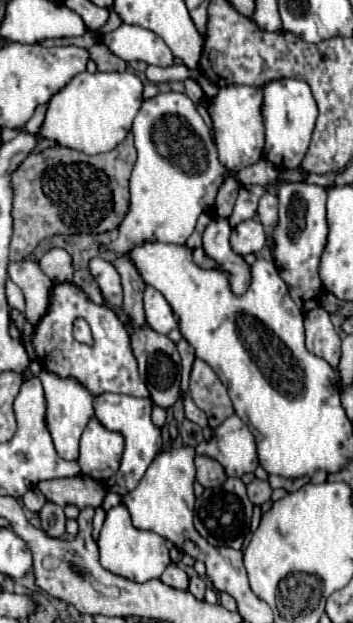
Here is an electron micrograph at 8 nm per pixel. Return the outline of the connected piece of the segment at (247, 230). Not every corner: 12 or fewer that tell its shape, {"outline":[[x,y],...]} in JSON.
{"outline":[[256,218],[240,222],[230,246],[240,256],[266,246],[264,226]]}

